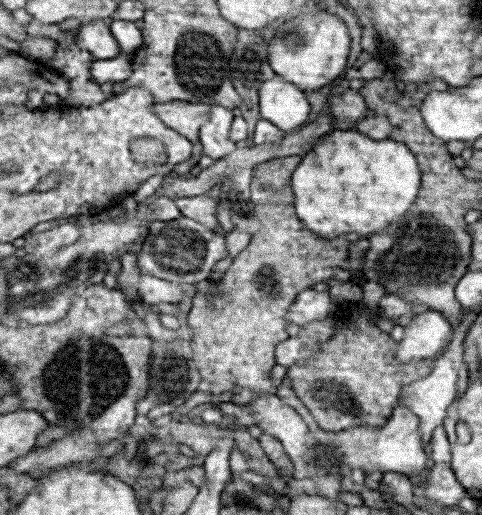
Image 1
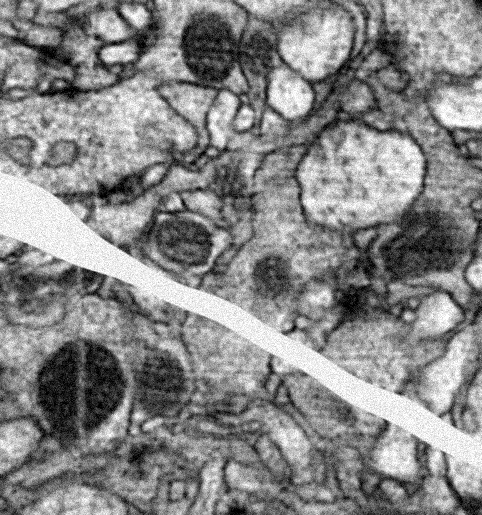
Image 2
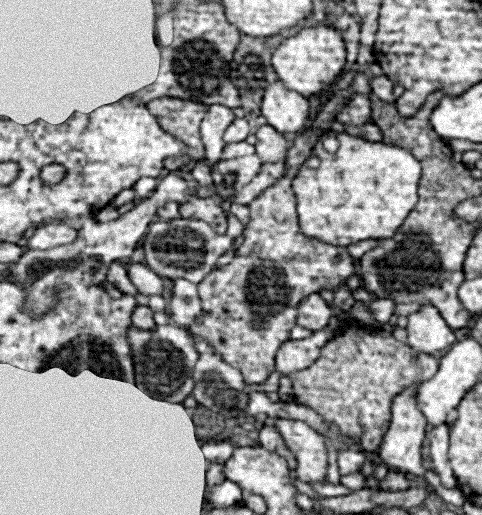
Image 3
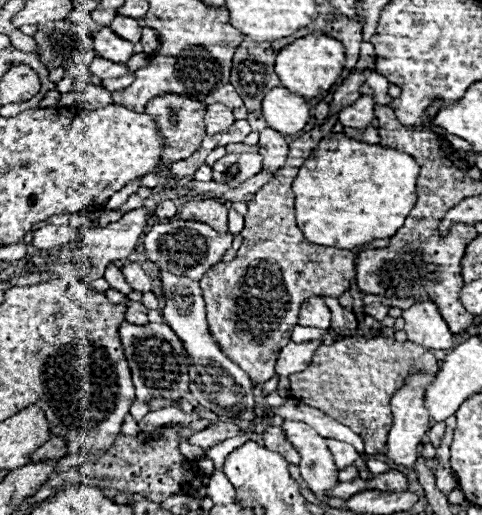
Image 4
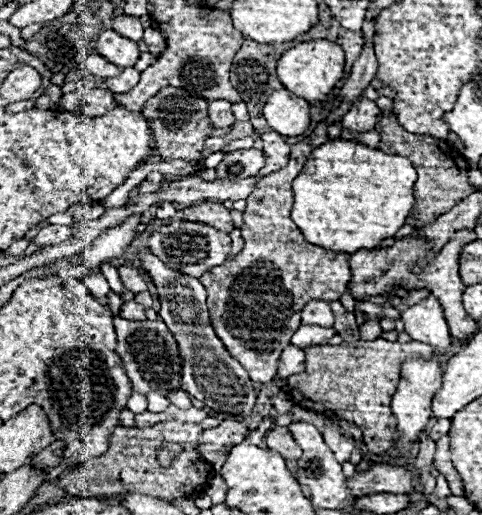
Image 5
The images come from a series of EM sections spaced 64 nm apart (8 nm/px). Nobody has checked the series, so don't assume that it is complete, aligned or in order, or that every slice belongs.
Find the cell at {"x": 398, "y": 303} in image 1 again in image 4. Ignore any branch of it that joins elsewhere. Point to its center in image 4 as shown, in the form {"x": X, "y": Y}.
{"x": 378, "y": 311}

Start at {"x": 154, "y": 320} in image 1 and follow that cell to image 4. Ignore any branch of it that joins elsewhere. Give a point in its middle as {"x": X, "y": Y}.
{"x": 138, "y": 313}

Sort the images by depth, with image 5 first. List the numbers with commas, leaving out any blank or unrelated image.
5, 4, 3, 2, 1

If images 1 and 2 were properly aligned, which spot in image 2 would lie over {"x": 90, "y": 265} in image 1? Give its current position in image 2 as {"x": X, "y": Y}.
{"x": 84, "y": 276}

